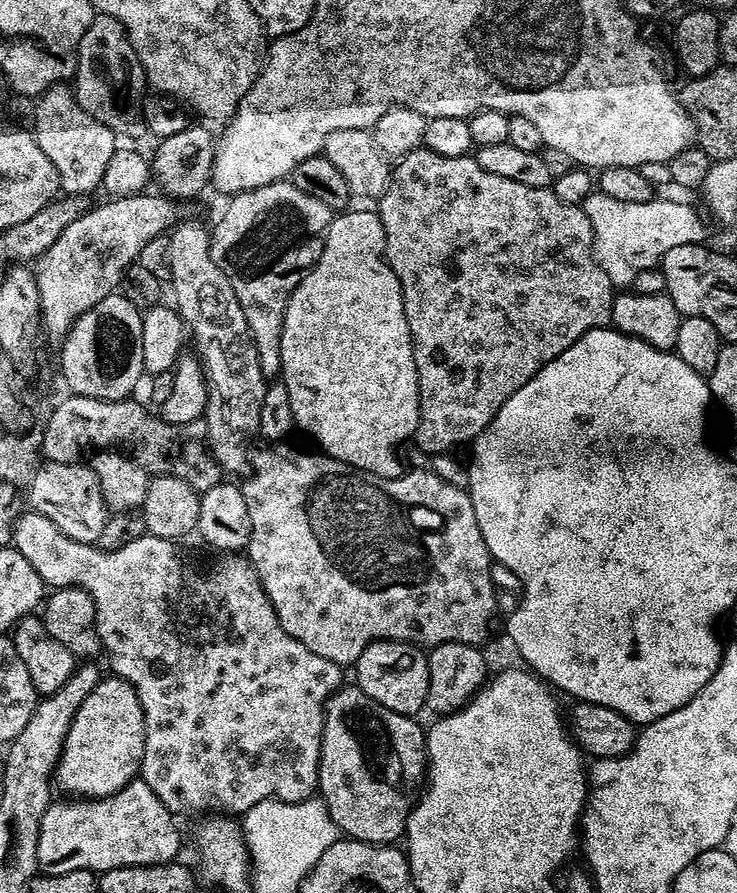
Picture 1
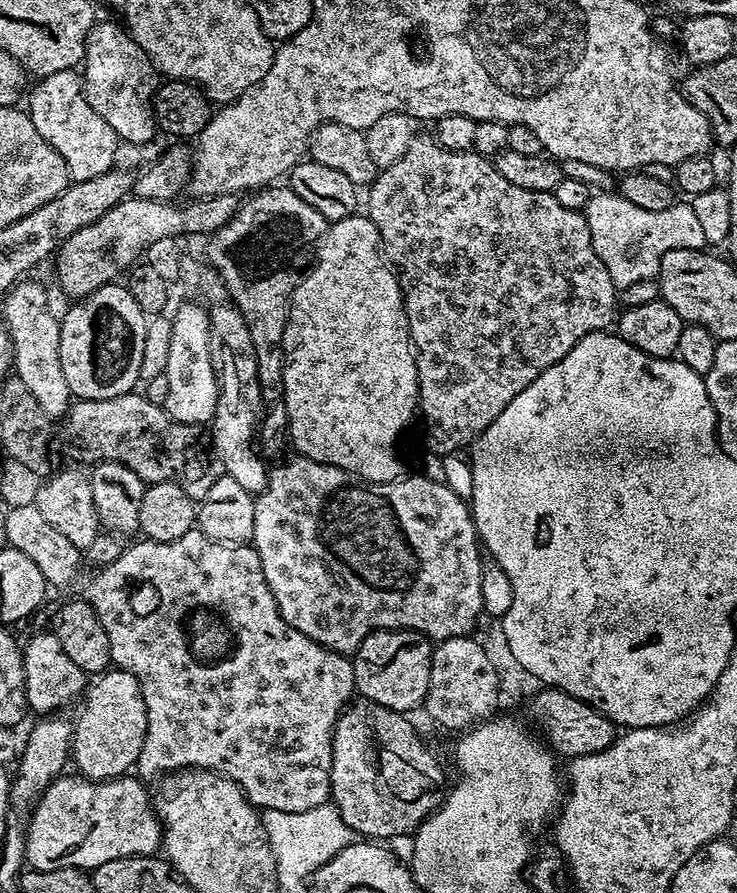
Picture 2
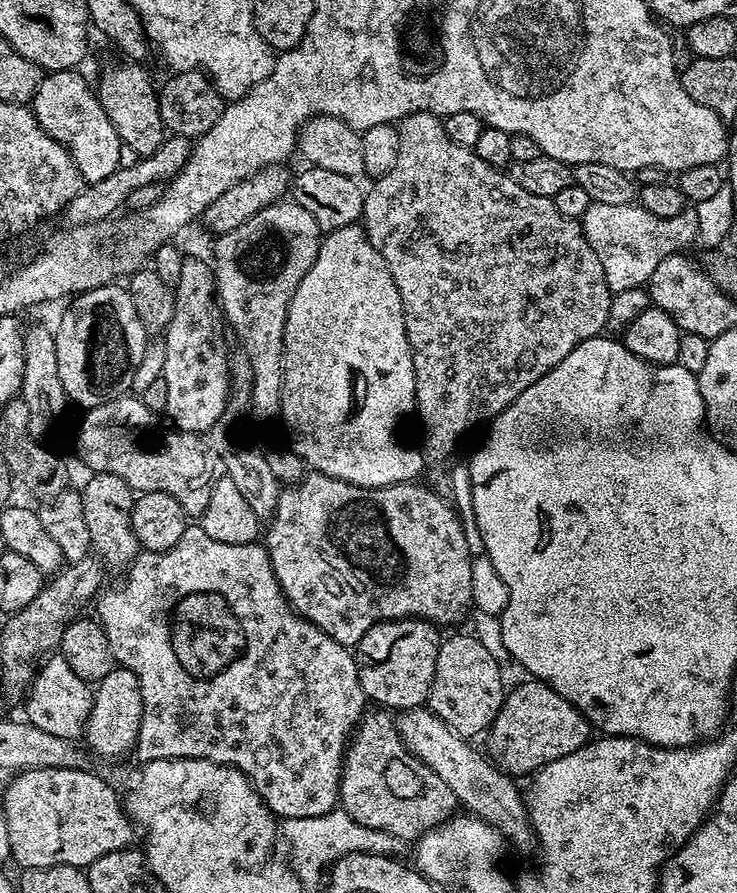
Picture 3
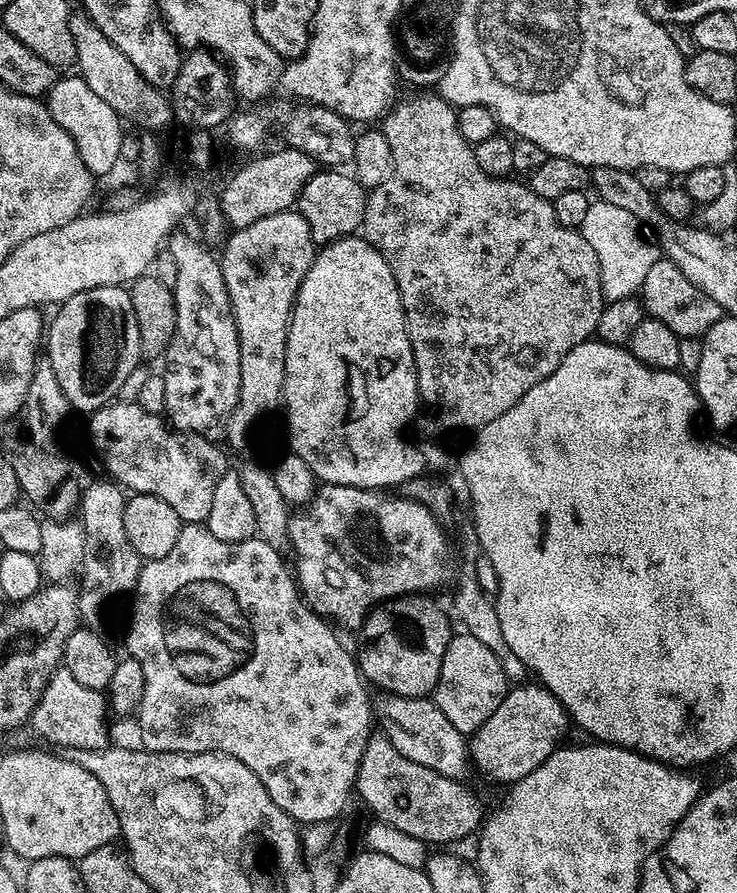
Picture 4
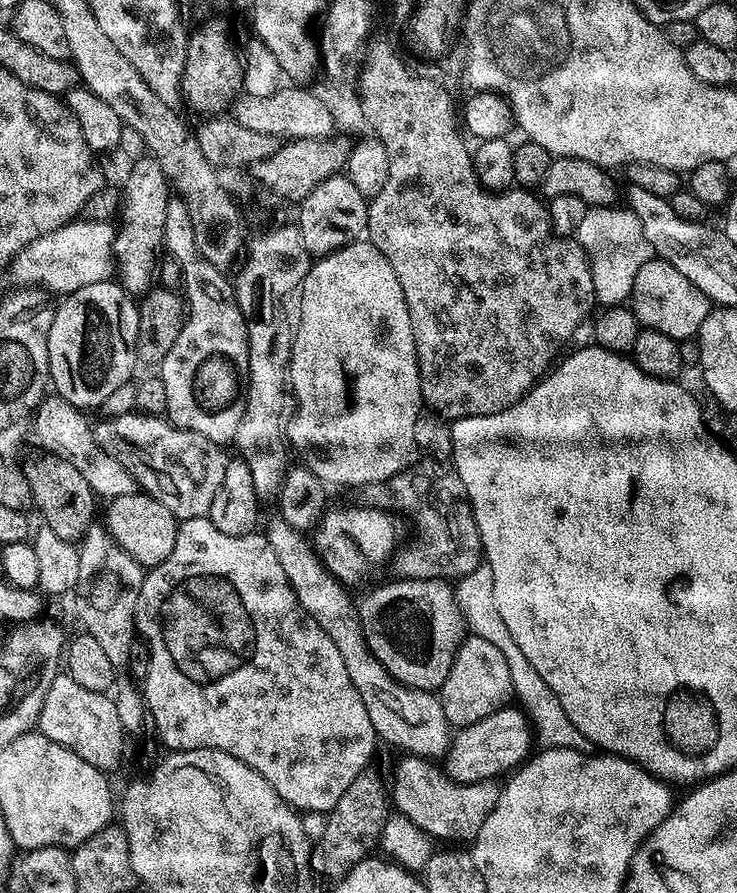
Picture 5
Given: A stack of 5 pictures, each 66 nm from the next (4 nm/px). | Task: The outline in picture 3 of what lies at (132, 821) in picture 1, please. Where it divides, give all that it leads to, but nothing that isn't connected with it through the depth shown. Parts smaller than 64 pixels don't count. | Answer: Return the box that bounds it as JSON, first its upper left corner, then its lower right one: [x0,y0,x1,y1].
[2,768,134,869]

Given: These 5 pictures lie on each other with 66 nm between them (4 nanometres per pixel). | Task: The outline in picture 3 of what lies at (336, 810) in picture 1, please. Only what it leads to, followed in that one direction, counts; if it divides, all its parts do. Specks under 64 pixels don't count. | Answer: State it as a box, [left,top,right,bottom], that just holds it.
[338,710,458,842]

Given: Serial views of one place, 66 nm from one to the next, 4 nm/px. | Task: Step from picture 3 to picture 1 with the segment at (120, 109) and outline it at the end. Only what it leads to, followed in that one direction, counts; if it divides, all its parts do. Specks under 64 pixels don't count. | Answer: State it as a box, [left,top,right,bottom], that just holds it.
[74,15,146,137]

